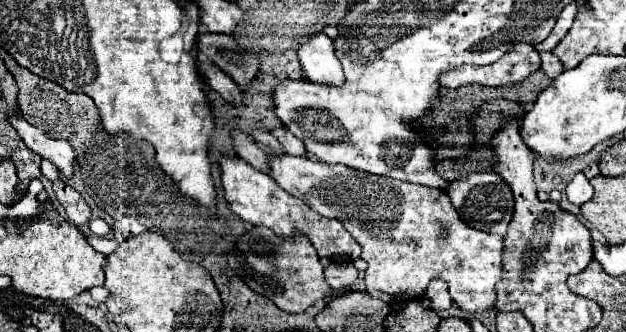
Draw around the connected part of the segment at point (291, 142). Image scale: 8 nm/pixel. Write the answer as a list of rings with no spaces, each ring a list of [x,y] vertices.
[[[277,128],[277,130],[273,130],[271,134],[281,142],[283,150],[285,150],[287,154],[293,154],[293,156],[305,156],[305,146],[303,146],[303,142],[301,142],[299,138],[295,138],[289,130]]]

